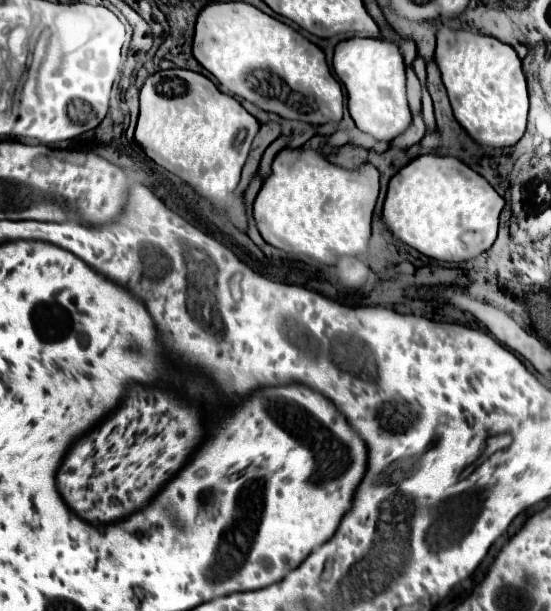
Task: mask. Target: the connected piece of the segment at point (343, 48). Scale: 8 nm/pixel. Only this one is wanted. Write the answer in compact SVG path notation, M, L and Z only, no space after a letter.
M352 37L334 49L334 71L348 91L348 111L356 127L378 141L392 141L412 123L406 99L406 65L398 47L384 39Z

